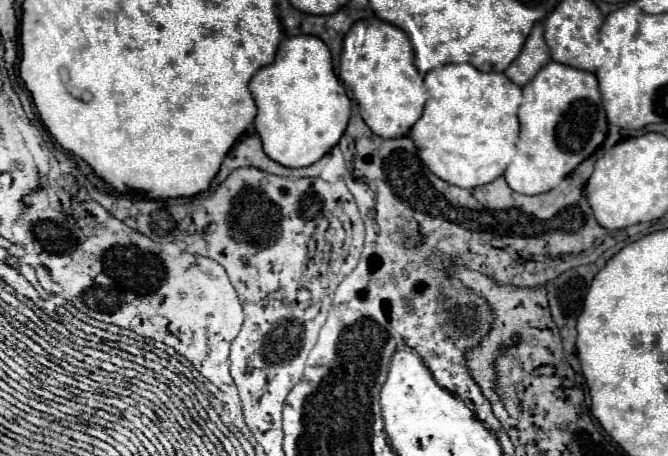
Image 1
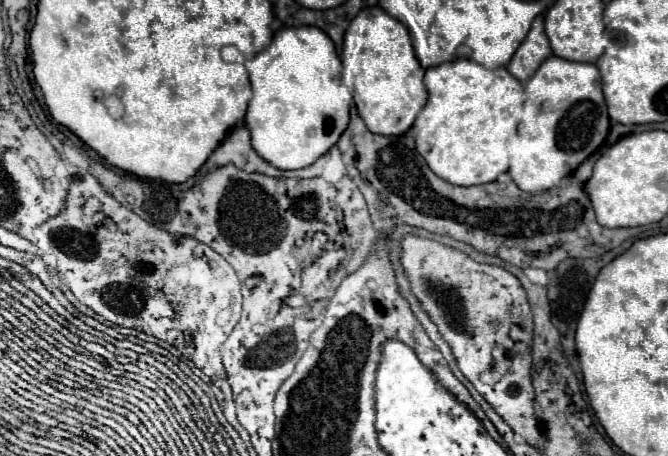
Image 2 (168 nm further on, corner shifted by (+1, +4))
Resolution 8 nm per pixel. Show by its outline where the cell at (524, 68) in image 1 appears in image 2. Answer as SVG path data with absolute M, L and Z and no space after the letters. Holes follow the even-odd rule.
M538 16L532 22L532 28L530 28L526 40L520 44L520 48L516 50L516 54L512 56L512 60L506 68L512 76L516 76L518 80L524 82L550 56L552 56L552 48L550 48L546 34L544 34L544 18Z

